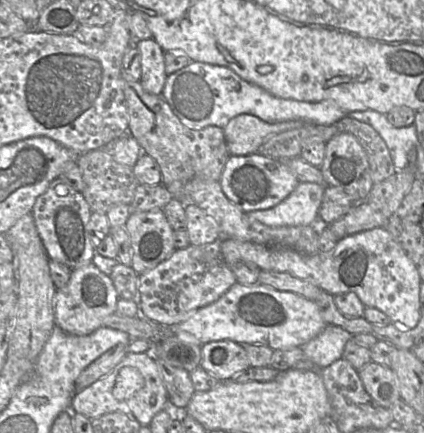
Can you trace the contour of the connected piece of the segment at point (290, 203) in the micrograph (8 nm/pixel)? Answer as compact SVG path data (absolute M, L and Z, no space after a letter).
M300 182L293 192L269 209L246 212L249 219L272 227L318 225L324 184Z

